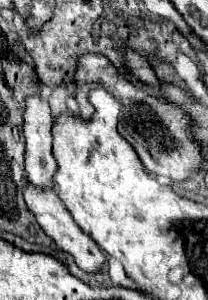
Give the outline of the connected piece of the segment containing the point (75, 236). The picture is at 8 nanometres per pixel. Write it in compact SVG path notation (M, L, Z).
M28 183L28 185L24 187L24 199L26 199L28 209L30 209L32 215L36 217L38 225L42 227L42 231L44 231L50 239L54 239L54 243L56 243L62 251L70 253L80 269L84 269L84 271L88 271L88 273L94 273L94 271L98 271L98 269L104 265L106 255L104 255L104 253L100 251L100 247L92 241L92 237L88 237L88 235L72 221L68 209L64 209L64 203L62 203L60 197L54 193L54 189L40 189L40 187L34 187L32 183Z

